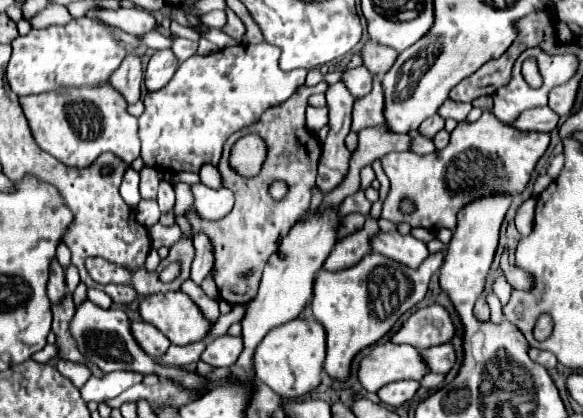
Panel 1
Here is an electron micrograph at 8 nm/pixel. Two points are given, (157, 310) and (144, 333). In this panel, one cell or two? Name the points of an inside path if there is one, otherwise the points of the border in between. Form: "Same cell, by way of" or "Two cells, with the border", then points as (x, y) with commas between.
Two cells, with the border (143, 321), (149, 322), (150, 324), (156, 326), (156, 328), (160, 330), (160, 332), (164, 334), (166, 338), (170, 339), (171, 345)

